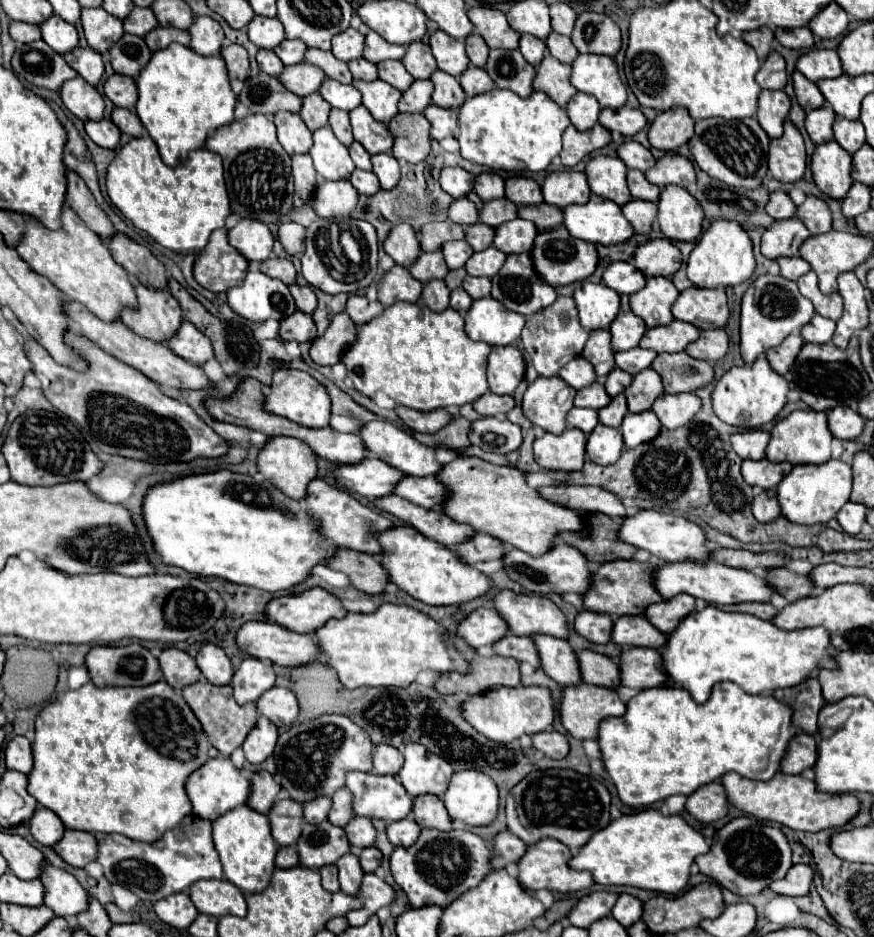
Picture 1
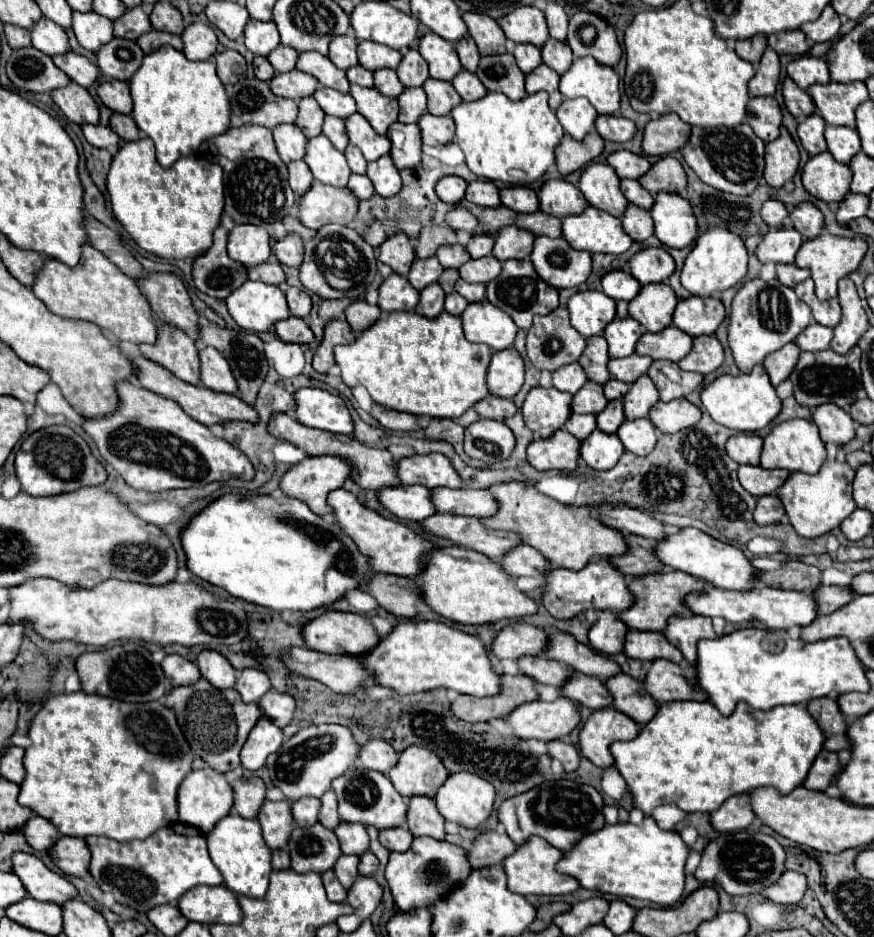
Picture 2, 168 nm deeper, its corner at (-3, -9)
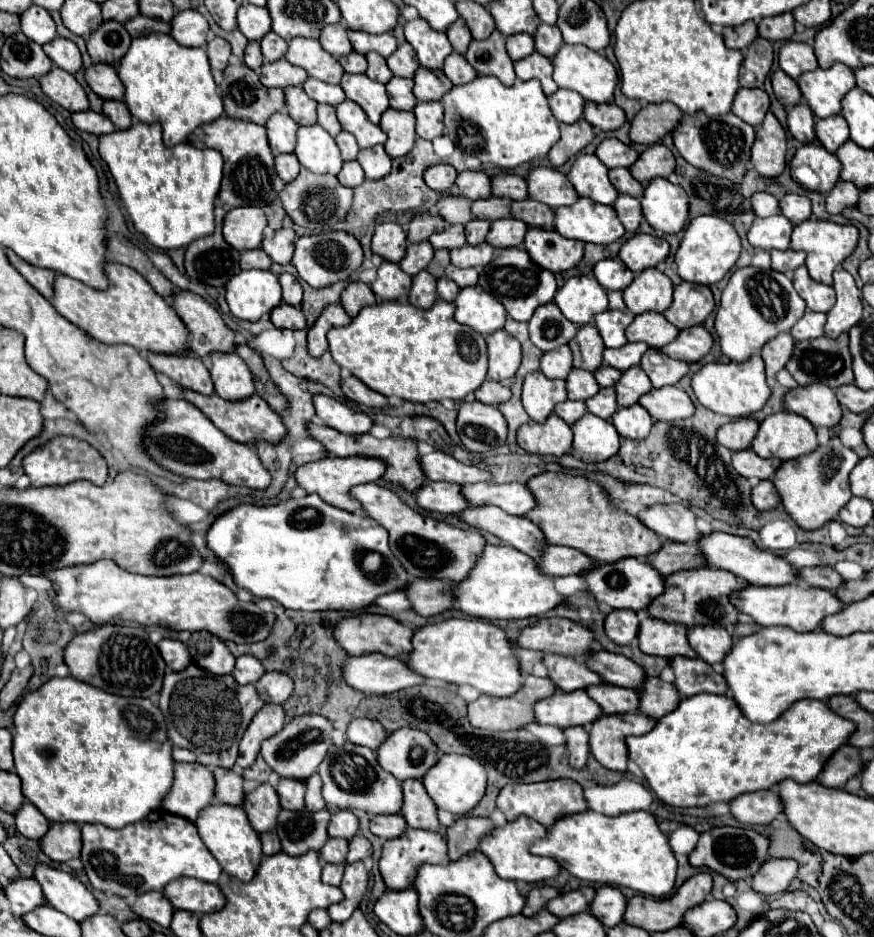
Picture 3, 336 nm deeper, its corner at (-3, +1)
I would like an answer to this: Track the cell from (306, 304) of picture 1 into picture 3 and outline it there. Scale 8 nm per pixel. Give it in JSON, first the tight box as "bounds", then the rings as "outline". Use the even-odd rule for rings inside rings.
{"bounds":[280,274,304,308],"outline":[[[282,274],[280,286],[282,286],[282,300],[286,304],[292,304],[292,306],[298,308],[302,304],[302,294],[304,294],[300,282],[292,274]]]}

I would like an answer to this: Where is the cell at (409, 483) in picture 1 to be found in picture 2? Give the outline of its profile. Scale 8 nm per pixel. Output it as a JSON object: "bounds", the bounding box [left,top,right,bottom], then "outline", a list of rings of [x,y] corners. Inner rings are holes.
{"bounds":[432,488,498,518],"outline":[[[440,488],[432,490],[432,500],[436,502],[438,512],[452,512],[476,518],[492,518],[498,512],[498,500],[488,494],[488,490],[472,490],[472,488]]]}

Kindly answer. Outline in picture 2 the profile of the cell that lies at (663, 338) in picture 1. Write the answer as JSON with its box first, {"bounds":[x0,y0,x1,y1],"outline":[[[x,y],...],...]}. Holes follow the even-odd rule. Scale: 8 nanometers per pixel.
{"bounds":[636,326,692,362],"outline":[[[668,326],[662,332],[644,332],[636,344],[636,354],[652,356],[654,360],[672,360],[678,362],[692,348],[692,338],[676,326]]]}

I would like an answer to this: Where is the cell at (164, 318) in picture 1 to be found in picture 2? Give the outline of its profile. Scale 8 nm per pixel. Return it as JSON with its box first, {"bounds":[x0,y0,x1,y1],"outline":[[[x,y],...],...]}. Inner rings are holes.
{"bounds":[140,322,200,386],"outline":[[[158,322],[158,342],[148,346],[140,344],[140,352],[144,358],[160,364],[168,372],[172,372],[176,378],[200,386],[200,360],[198,350],[194,346],[194,340],[188,338],[188,334],[176,330],[174,326],[168,326],[164,322]]]}

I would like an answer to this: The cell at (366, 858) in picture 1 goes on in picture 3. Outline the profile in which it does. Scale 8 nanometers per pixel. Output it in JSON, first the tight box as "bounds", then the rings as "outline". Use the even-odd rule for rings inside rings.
{"bounds":[348,836,372,864],"outline":[[[354,836],[352,842],[350,842],[350,852],[348,852],[348,864],[352,862],[358,862],[358,860],[364,860],[372,856],[372,844],[368,844],[368,840],[364,836]]]}

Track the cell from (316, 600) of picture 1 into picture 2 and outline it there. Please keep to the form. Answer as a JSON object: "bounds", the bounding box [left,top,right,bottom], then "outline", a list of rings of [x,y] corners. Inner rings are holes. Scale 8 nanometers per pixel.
{"bounds":[304,610,380,656],"outline":[[[328,610],[320,618],[308,622],[308,626],[304,628],[304,642],[308,648],[312,648],[316,652],[362,656],[362,654],[368,654],[380,642],[380,634],[376,632],[376,628],[372,626],[372,622],[366,616]]]}

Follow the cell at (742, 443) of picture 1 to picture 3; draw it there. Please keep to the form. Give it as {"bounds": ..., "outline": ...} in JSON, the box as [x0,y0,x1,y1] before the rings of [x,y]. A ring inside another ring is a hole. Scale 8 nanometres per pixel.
{"bounds":[718,418,758,450],"outline":[[[740,418],[724,424],[718,430],[718,442],[730,450],[748,450],[758,432],[758,422],[752,418]]]}

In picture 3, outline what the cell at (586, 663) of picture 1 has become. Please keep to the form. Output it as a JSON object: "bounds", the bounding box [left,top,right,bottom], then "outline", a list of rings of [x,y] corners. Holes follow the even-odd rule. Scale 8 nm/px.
{"bounds":[638,678,680,718],"outline":[[[644,678],[638,696],[638,712],[650,718],[662,718],[666,712],[672,712],[680,702],[680,694],[674,688],[674,684],[662,682],[660,678]]]}

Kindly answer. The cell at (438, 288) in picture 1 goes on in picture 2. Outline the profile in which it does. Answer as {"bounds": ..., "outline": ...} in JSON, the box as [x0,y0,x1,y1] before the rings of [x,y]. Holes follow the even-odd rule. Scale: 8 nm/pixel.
{"bounds":[416,284,444,318],"outline":[[[430,284],[420,292],[420,302],[416,306],[416,314],[426,318],[436,318],[444,310],[444,290],[438,284]]]}

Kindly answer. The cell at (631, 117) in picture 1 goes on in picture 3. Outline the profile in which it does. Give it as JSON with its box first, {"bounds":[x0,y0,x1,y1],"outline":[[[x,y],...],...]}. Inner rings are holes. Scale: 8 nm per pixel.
{"bounds":[584,102,626,130],"outline":[[[586,102],[584,106],[584,118],[600,128],[600,130],[618,130],[626,122],[626,114],[616,104],[592,104]]]}

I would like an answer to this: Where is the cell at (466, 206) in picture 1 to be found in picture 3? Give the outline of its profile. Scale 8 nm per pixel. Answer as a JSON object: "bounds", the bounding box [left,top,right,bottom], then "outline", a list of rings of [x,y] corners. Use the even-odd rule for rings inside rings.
{"bounds":[436,196,474,224],"outline":[[[442,196],[436,206],[448,224],[468,224],[474,218],[470,212],[470,202],[462,196]]]}

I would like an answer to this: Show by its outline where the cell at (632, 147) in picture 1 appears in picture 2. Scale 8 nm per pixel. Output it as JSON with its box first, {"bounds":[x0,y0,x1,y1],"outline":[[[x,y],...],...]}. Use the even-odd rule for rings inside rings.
{"bounds":[606,150,650,178],"outline":[[[628,150],[612,152],[606,158],[606,162],[608,162],[608,166],[614,168],[618,178],[640,178],[650,168],[650,162],[644,156],[636,156],[632,152],[628,152]]]}

